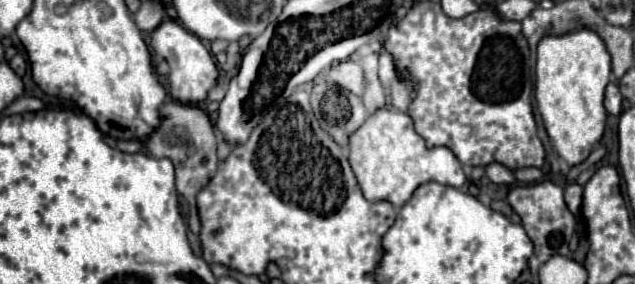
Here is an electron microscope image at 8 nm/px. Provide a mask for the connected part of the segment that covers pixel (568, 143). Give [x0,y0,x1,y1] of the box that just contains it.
[536,25,610,165]

